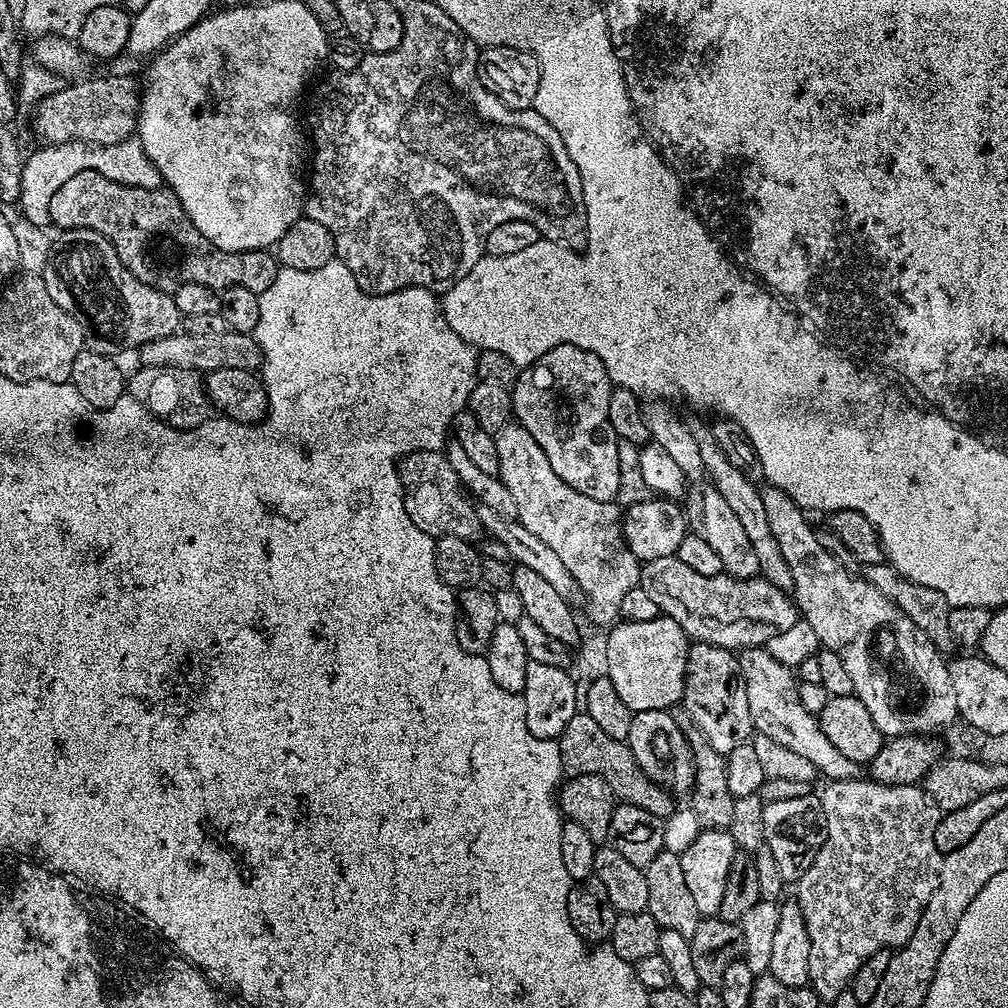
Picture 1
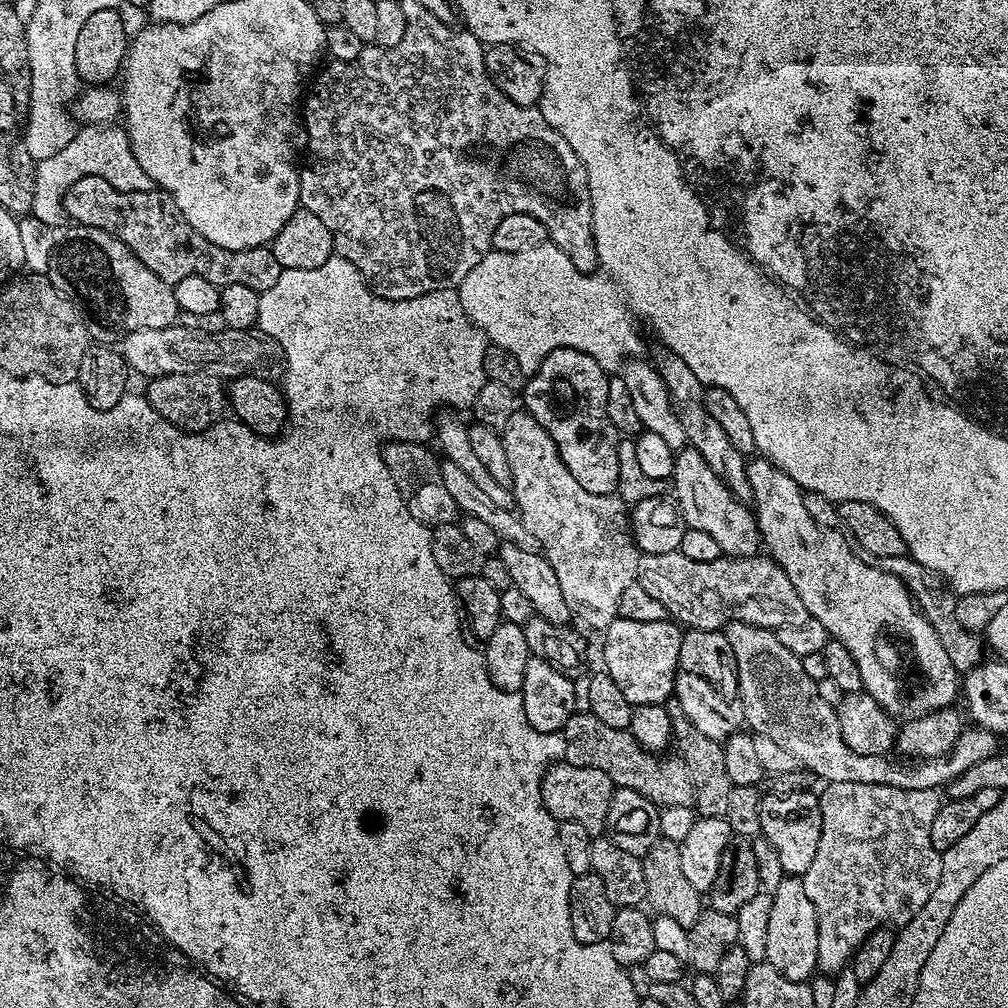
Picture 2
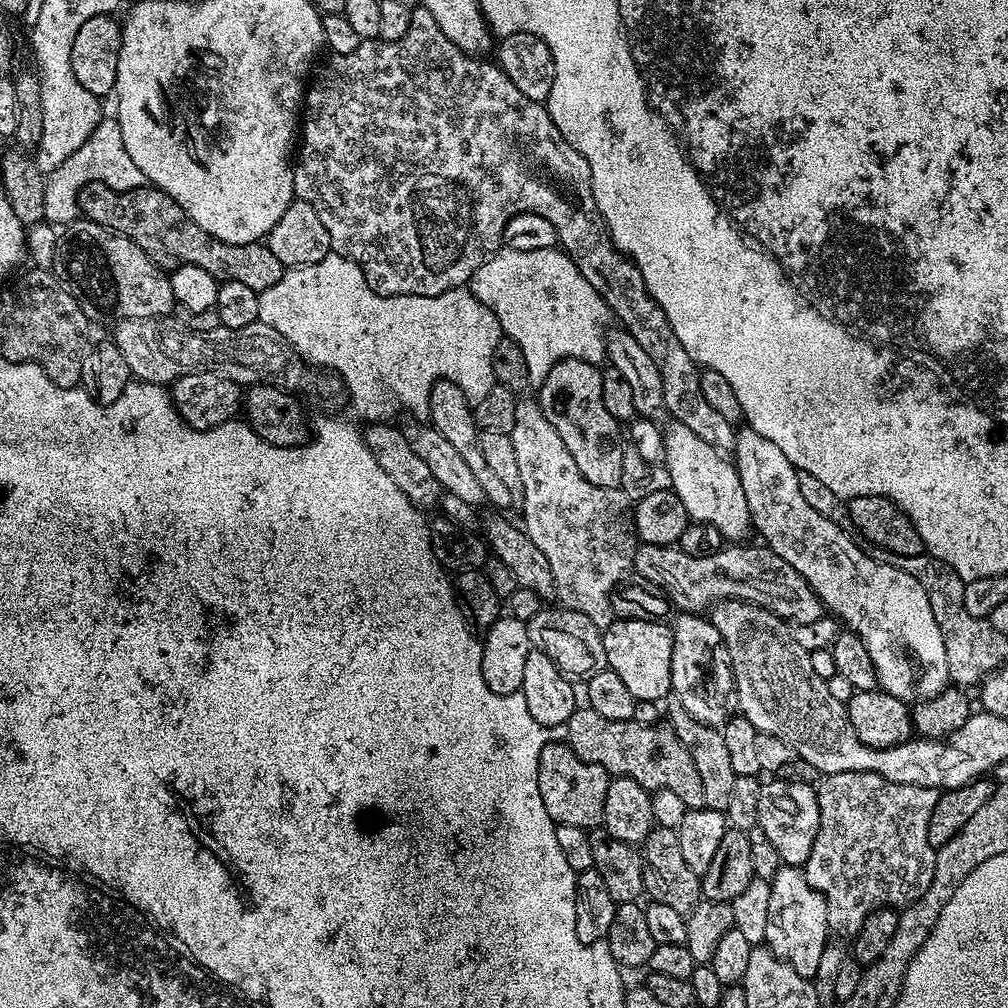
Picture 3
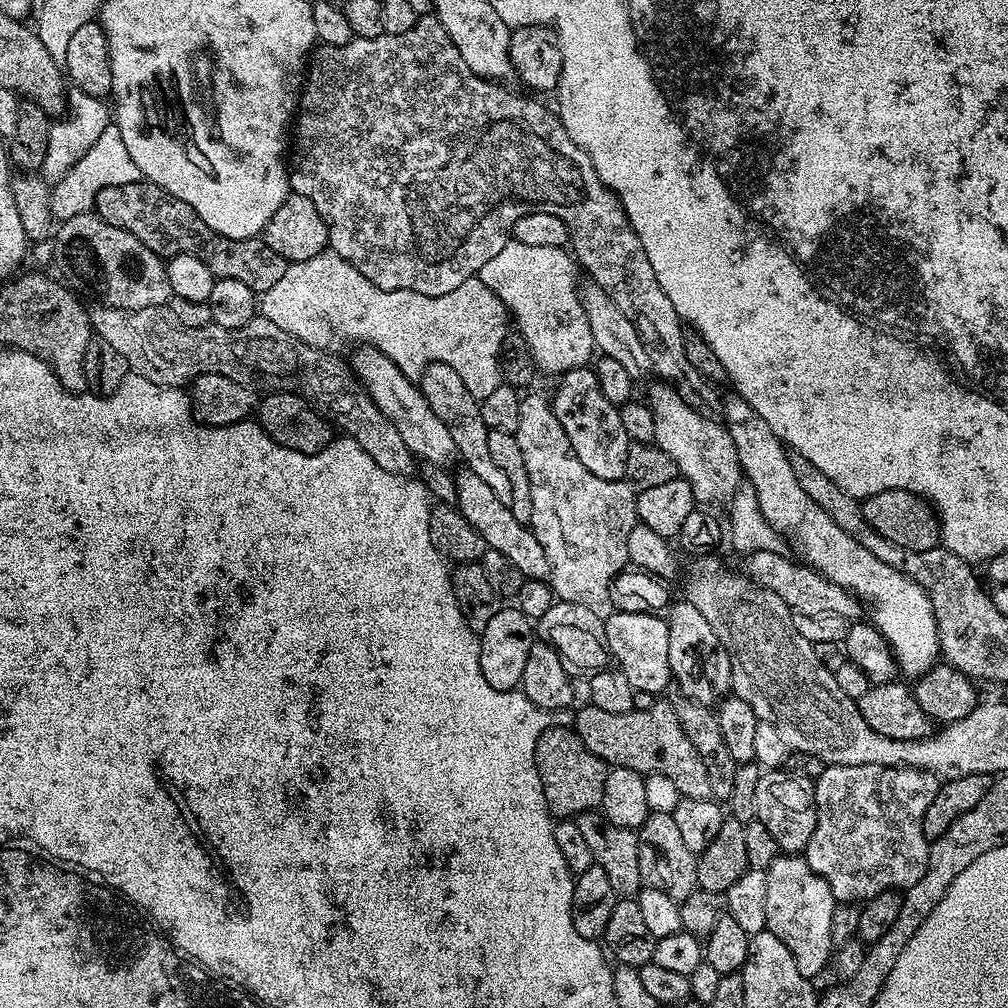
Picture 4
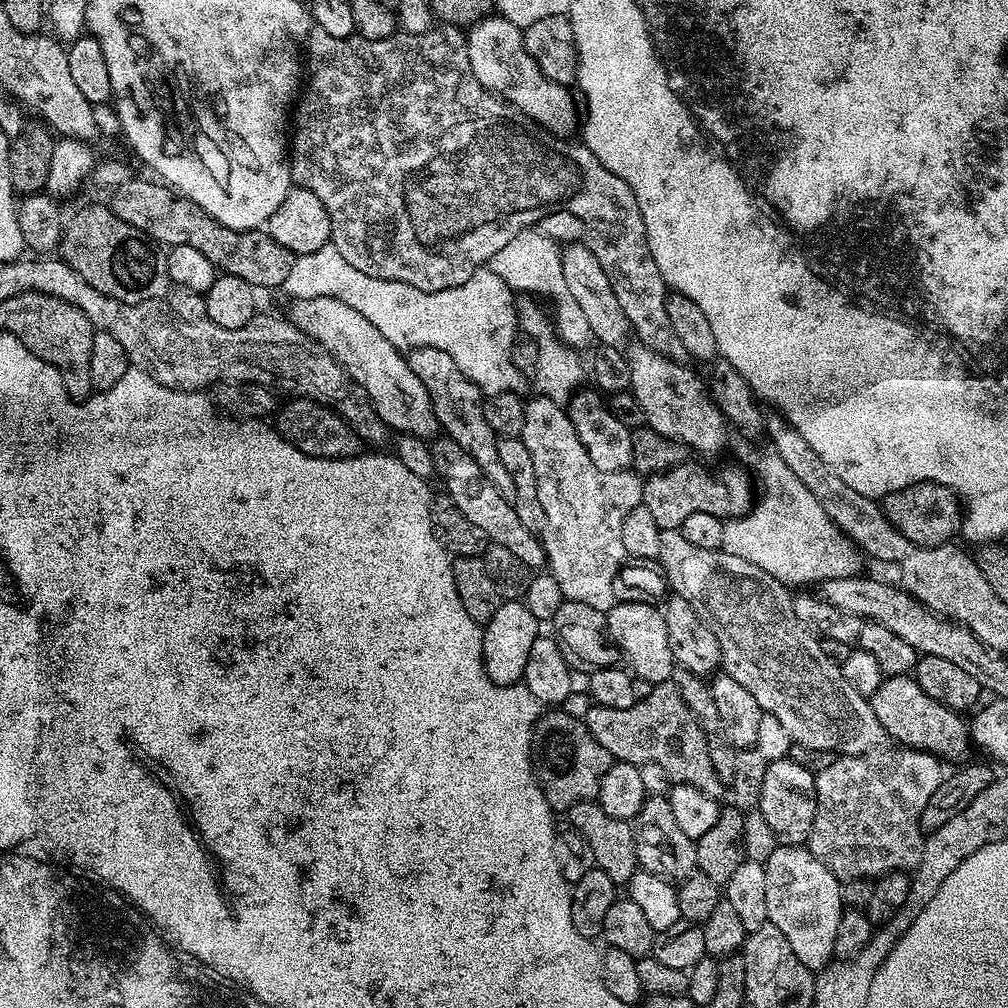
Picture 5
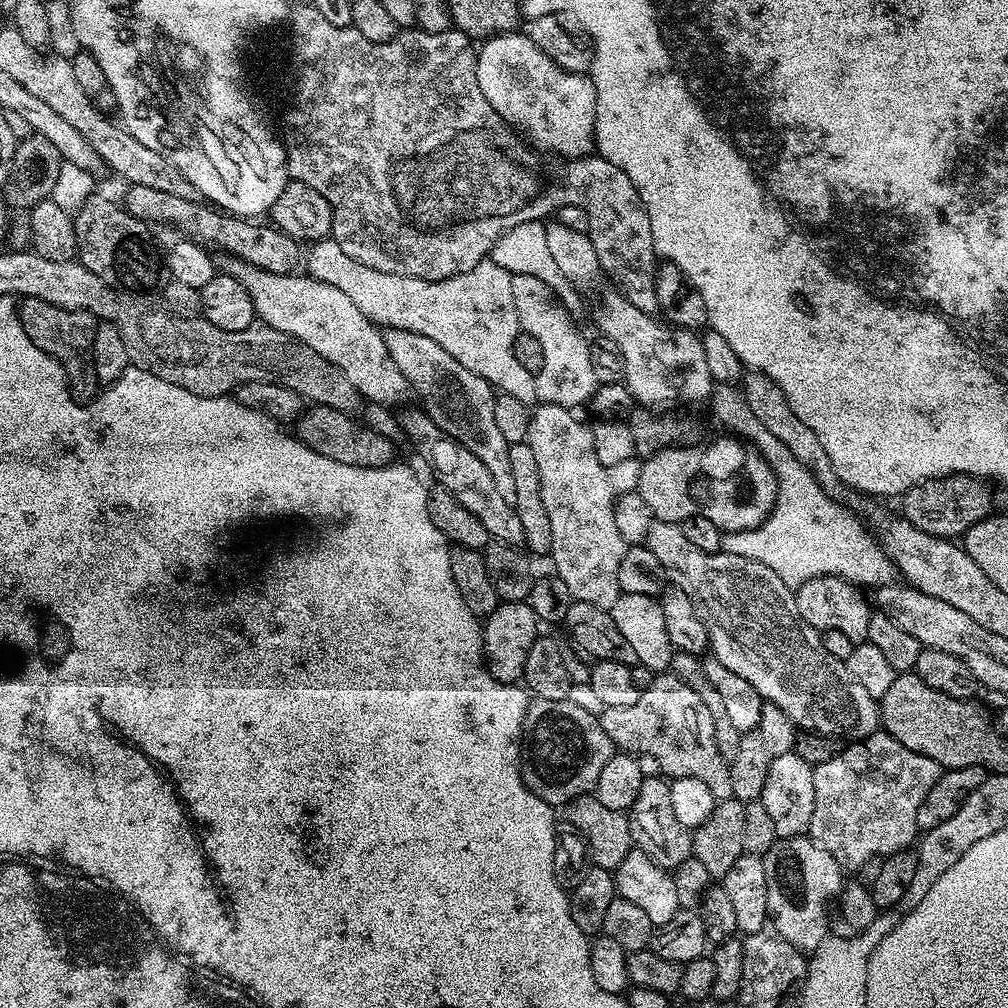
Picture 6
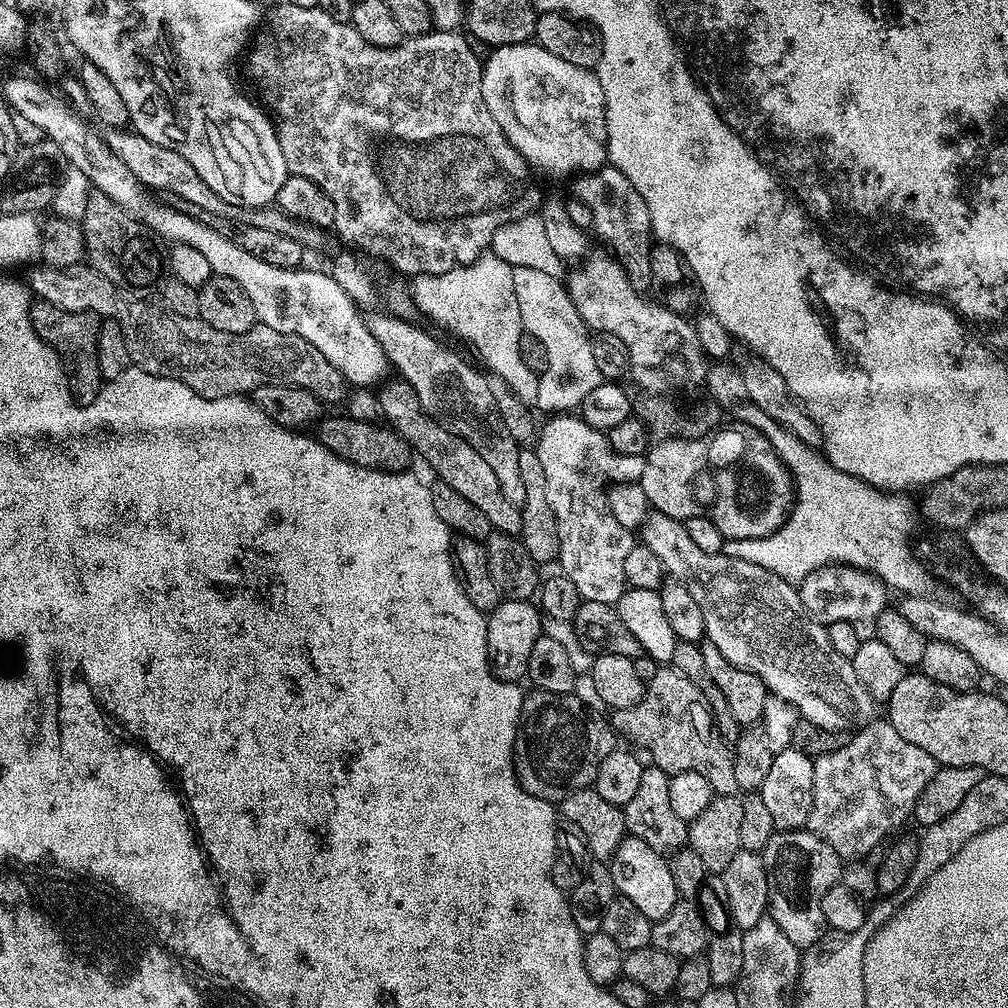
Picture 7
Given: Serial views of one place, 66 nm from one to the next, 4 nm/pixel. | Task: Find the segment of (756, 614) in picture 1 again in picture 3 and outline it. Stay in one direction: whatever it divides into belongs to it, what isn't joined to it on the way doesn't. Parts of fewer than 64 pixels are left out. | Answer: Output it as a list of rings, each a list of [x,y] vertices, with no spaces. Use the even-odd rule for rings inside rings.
[[[641,543],[632,559],[632,568],[640,575],[637,577],[641,581],[663,590],[675,607],[677,604],[680,612],[700,614],[711,609],[712,605],[720,603],[721,600],[748,600],[751,604],[768,608],[775,616],[790,618],[792,624],[814,622],[826,615],[823,602],[814,594],[806,578],[802,578],[802,574],[798,574],[798,570],[794,570],[794,566],[786,562],[786,558],[778,558],[778,554],[771,552],[767,546],[744,547],[748,546],[725,546],[709,556],[687,556],[679,546]]]

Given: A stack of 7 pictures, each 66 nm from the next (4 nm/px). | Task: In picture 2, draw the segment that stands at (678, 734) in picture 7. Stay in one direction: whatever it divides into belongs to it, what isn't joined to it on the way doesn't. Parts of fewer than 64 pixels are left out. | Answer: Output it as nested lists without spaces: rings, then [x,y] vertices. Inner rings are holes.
[[[573,712],[562,731],[566,738],[563,759],[567,763],[602,770],[602,774],[609,776],[616,788],[638,790],[638,794],[646,794],[646,798],[661,809],[674,806],[691,808],[695,805],[694,782],[690,782],[690,774],[683,760],[675,755],[672,757],[648,751],[628,729],[606,726],[606,722],[598,722],[591,712]]]

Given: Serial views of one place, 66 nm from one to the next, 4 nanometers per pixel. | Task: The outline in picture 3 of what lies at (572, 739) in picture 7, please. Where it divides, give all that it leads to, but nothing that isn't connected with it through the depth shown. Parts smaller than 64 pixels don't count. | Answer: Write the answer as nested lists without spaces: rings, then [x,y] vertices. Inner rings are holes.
[[[550,742],[538,758],[538,794],[542,794],[542,806],[555,824],[578,826],[579,828],[599,828],[604,823],[606,790],[609,774],[602,766],[587,764],[574,754],[567,742]]]

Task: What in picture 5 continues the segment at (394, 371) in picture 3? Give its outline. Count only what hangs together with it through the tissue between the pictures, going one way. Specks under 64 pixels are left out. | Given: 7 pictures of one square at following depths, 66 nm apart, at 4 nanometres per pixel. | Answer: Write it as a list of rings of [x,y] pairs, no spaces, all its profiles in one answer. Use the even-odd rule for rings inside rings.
[[[329,242],[326,246],[322,246],[322,250],[314,250],[305,256],[297,255],[292,262],[290,278],[286,278],[282,288],[292,295],[293,301],[309,300],[319,296],[341,300],[346,306],[356,308],[358,314],[362,314],[362,318],[366,318],[366,322],[375,326],[378,334],[382,334],[382,338],[390,341],[395,348],[401,350],[437,348],[450,354],[450,358],[458,362],[458,370],[468,373],[470,382],[477,384],[485,397],[494,397],[499,392],[523,393],[525,390],[520,387],[520,380],[525,376],[522,373],[519,376],[508,376],[508,368],[504,368],[504,356],[511,358],[512,347],[508,344],[508,336],[518,336],[518,328],[512,324],[512,318],[518,312],[508,312],[508,304],[518,304],[517,297],[508,300],[508,296],[513,291],[504,282],[496,284],[496,292],[500,292],[500,300],[484,300],[484,292],[488,292],[488,284],[480,284],[480,280],[473,280],[472,277],[469,279],[472,284],[465,282],[468,288],[458,285],[454,286],[456,292],[450,292],[448,289],[438,290],[440,296],[435,296],[433,292],[423,292],[406,282],[370,278],[370,274],[362,274],[362,270],[354,270],[354,266],[350,266],[350,262],[346,262],[346,258],[342,258],[342,254],[338,254],[336,247]]]

